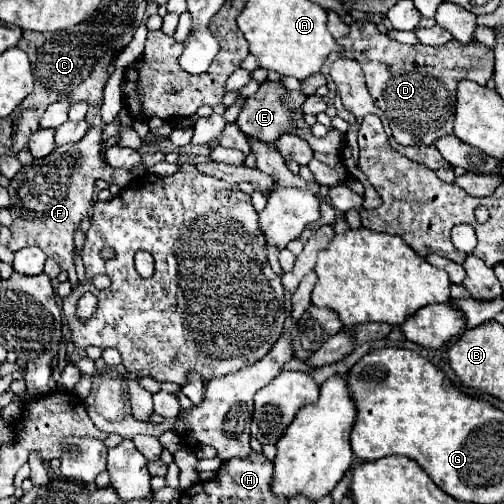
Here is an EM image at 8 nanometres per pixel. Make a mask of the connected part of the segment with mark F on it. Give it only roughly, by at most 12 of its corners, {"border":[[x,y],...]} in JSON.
{"border":[[102,130],[12,178],[10,250],[38,246],[76,288],[74,232],[94,182],[132,176],[100,158]]}

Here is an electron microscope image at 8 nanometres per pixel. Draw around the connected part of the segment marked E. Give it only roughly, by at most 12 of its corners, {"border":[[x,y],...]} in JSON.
{"border":[[262,82],[236,124],[246,136],[274,144],[296,134],[302,108],[288,108],[284,84]]}

